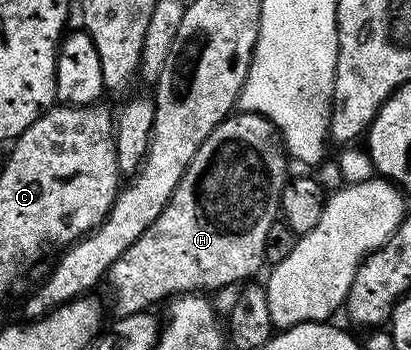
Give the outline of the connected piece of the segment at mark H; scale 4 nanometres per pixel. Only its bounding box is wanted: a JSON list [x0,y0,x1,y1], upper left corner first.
[106,112,290,316]

